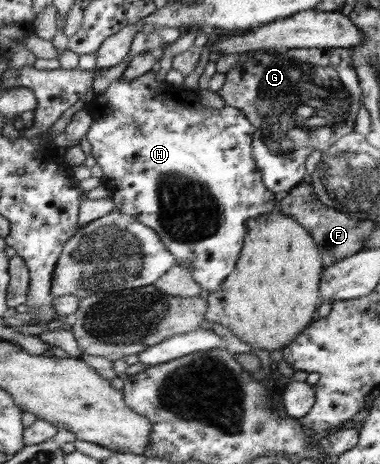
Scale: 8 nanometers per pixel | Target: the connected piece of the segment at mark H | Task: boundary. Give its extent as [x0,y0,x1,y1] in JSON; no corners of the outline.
[86,71,279,293]

